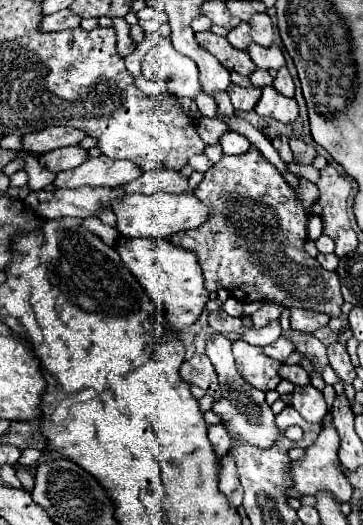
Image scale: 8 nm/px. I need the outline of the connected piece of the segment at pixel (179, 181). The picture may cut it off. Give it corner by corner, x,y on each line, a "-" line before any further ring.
160,168
160,170
148,170
140,178
128,182
122,186
126,194
154,194
154,192
170,192
170,194
182,194
188,190
188,178
184,178
180,172

